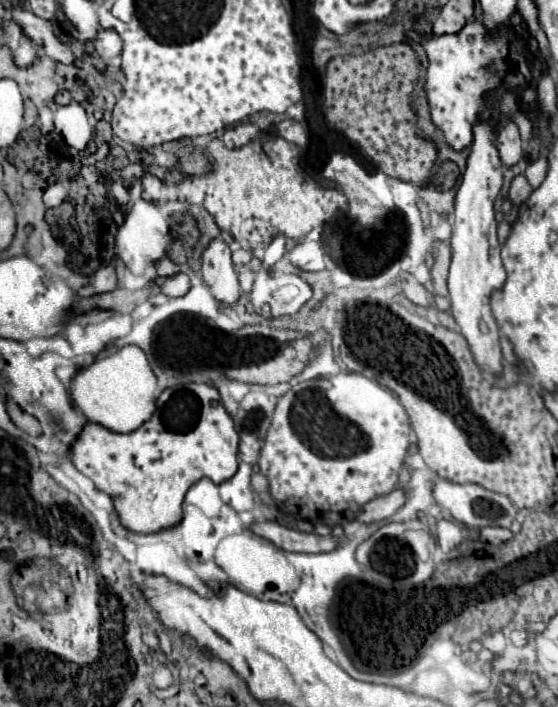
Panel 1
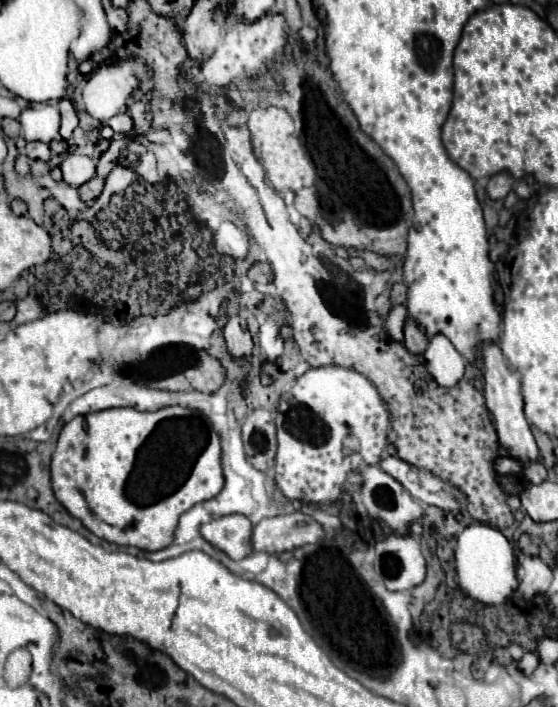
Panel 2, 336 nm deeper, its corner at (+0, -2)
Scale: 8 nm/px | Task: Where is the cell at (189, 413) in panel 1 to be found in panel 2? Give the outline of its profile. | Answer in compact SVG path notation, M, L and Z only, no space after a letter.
M168 406L156 412L108 408L72 418L60 432L50 462L50 476L58 502L94 536L140 550L162 550L170 546L180 516L194 504L214 498L224 486L216 432L200 412L182 406Z

